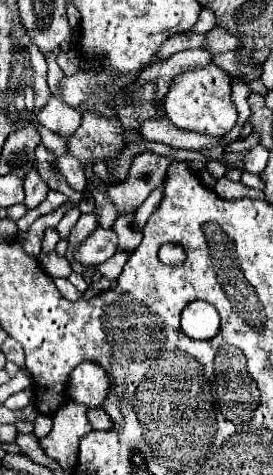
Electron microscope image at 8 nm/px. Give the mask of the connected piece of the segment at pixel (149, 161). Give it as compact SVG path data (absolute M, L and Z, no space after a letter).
M150 151L132 157L128 177L118 185L110 185L108 191L110 201L116 205L120 217L134 213L146 201L146 197L162 185L168 165L170 159Z

